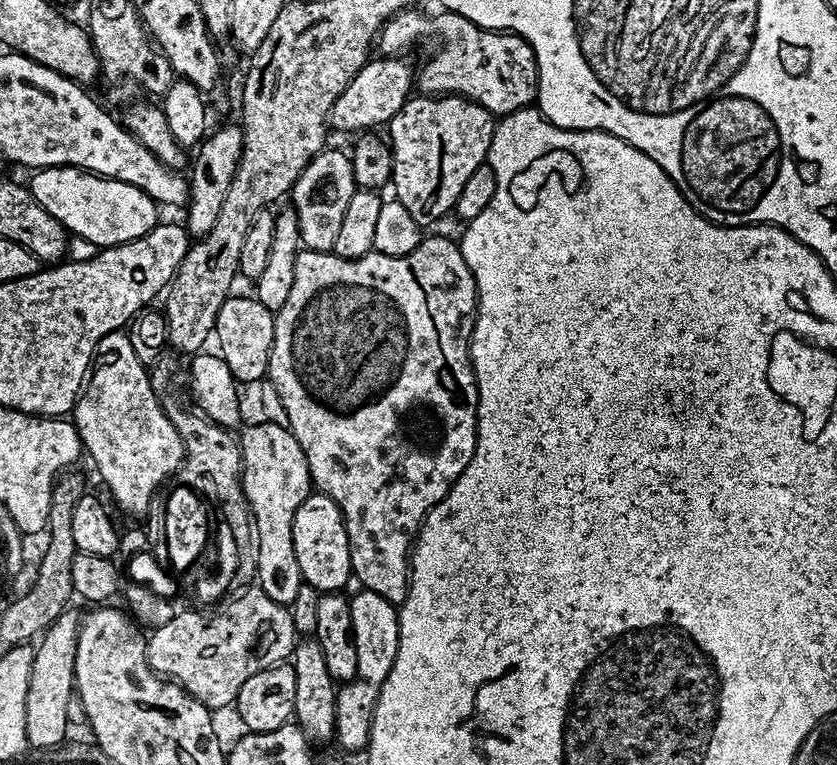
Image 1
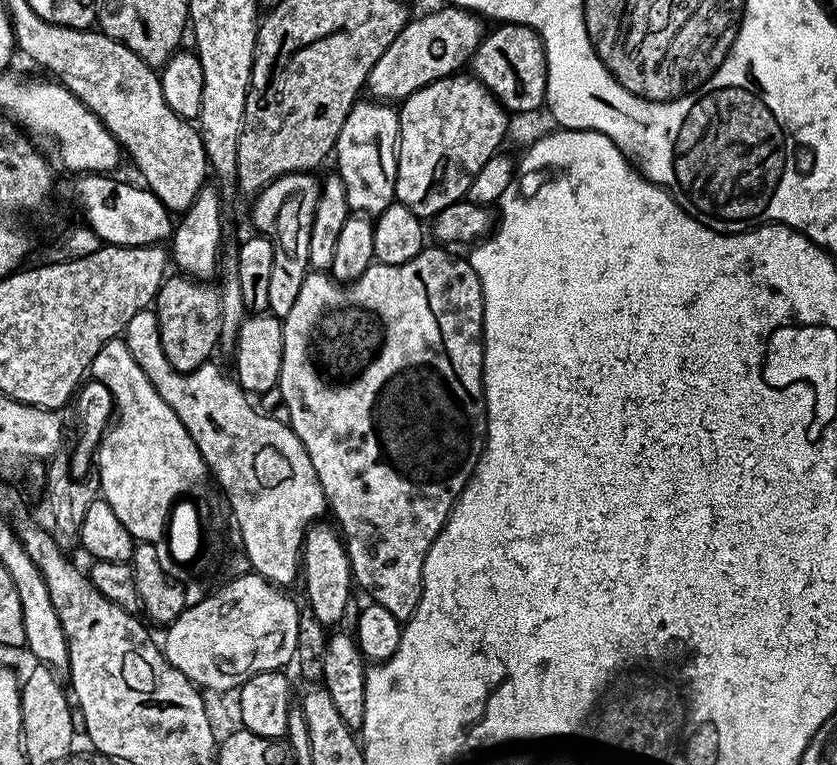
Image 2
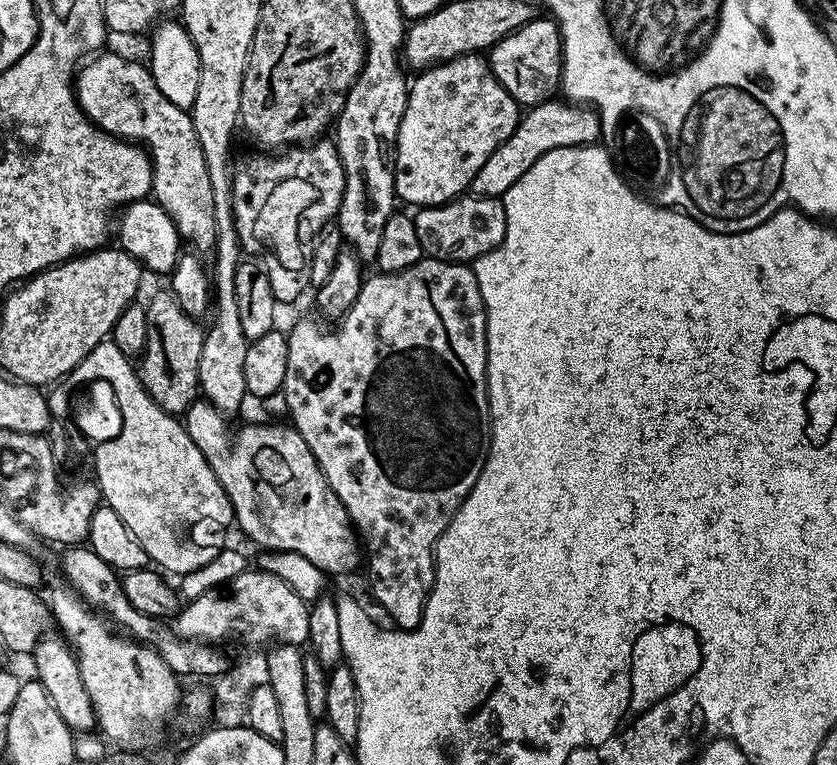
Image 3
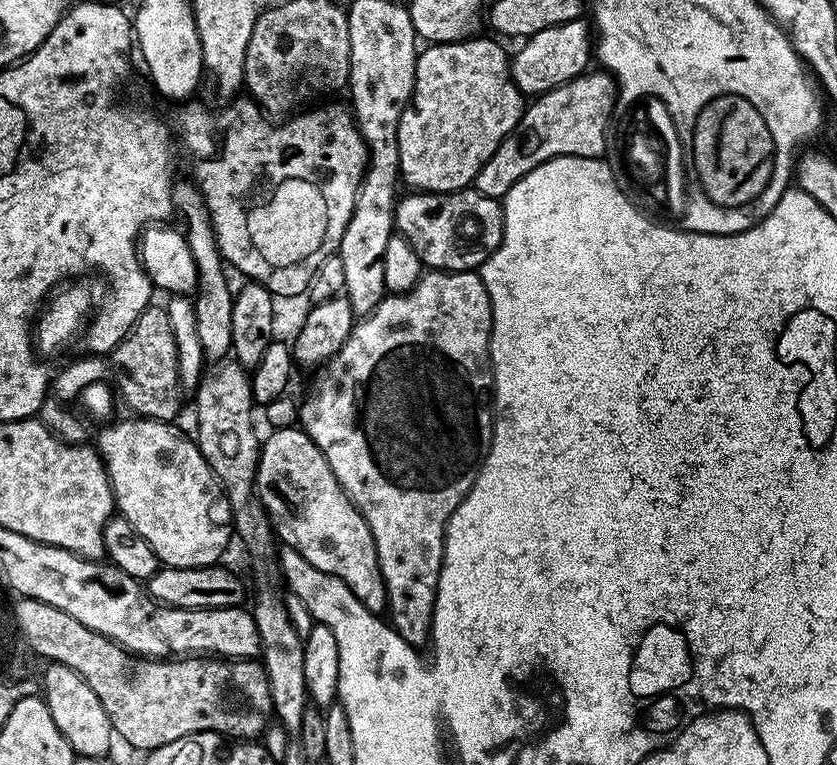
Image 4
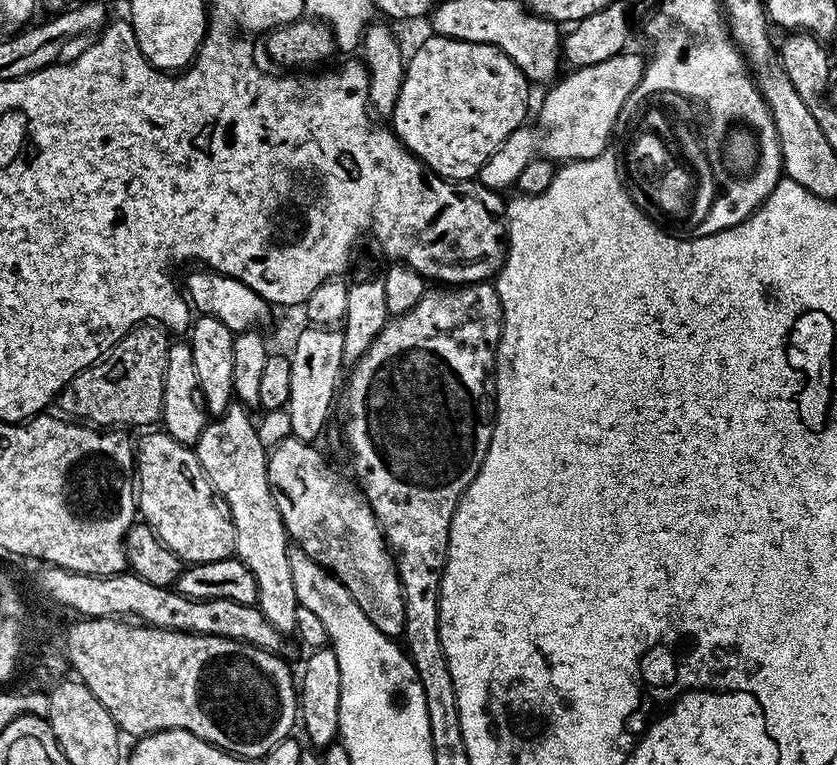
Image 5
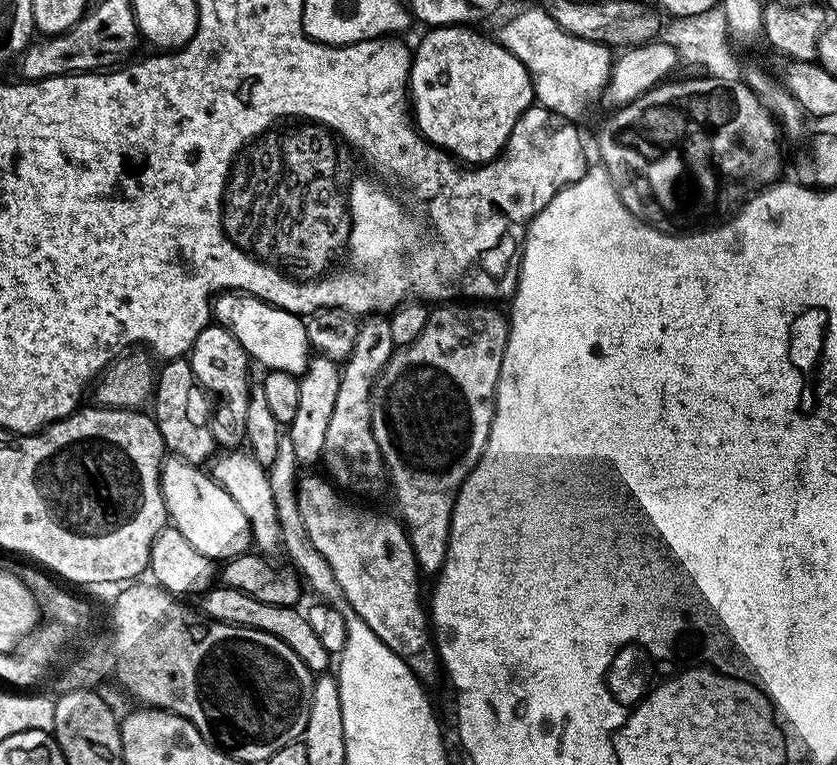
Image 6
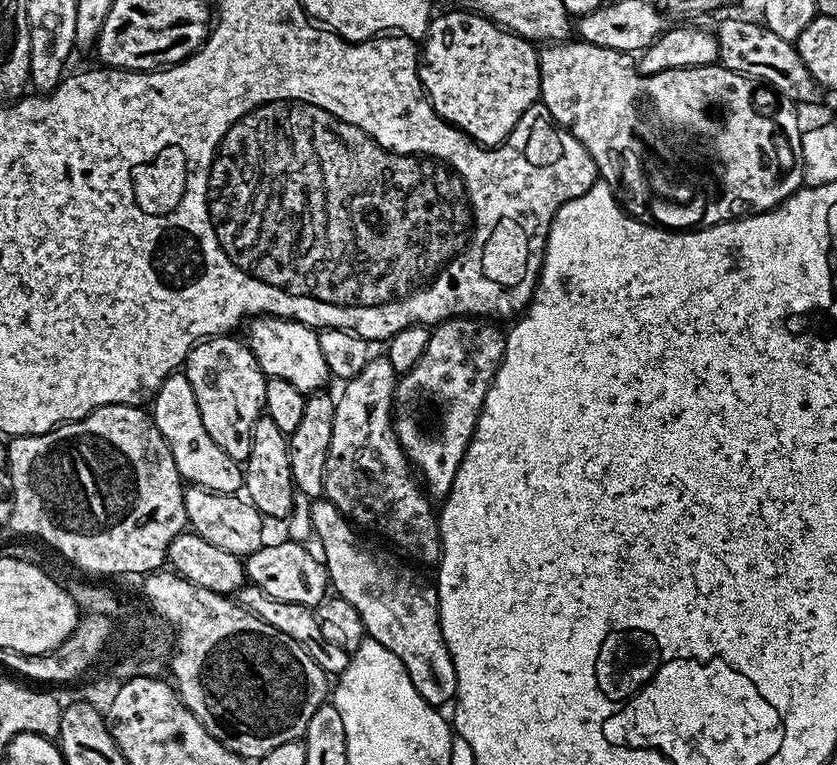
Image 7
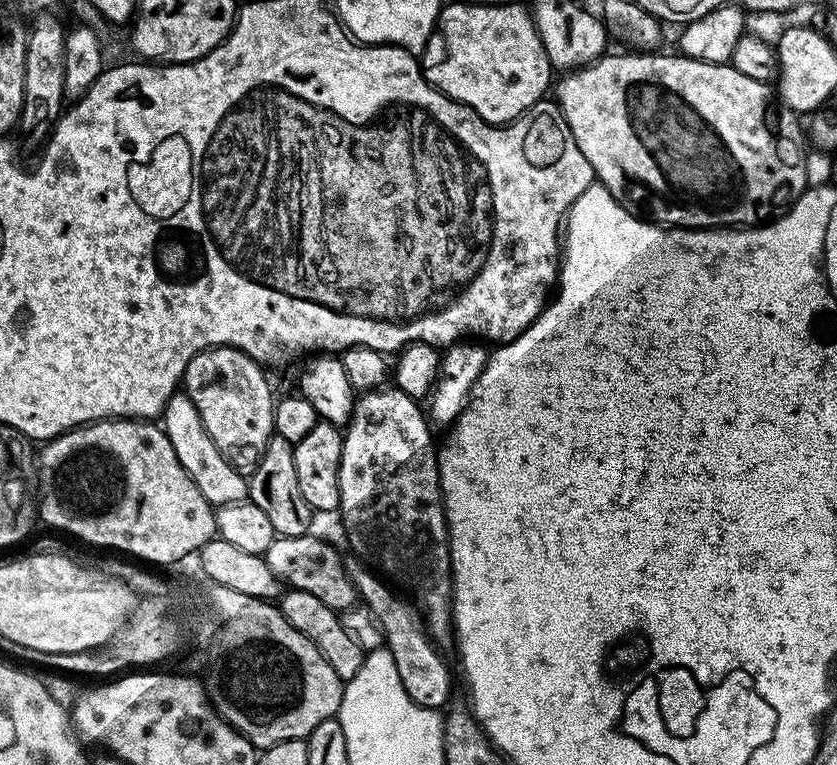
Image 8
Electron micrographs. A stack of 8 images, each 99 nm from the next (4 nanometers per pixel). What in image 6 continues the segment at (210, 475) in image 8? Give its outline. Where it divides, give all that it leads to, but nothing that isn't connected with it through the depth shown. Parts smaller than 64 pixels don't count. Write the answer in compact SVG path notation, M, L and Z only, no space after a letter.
M191 359L170 360L163 367L164 369L162 367L159 369L156 377L154 419L164 439L164 447L171 455L177 456L179 460L185 460L197 466L207 465L213 459L218 445L212 436L211 423L204 421L203 424L196 417L195 392L198 392L198 385Z

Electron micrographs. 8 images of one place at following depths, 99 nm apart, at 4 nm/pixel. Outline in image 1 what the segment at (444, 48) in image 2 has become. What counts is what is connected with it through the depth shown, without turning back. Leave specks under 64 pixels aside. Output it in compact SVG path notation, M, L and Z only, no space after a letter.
M399 55L384 56L383 58L369 59L368 63L362 66L362 70L358 70L358 74L354 74L354 78L350 82L350 86L346 86L346 90L342 90L342 94L338 94L338 102L334 102L332 107L332 115L330 124L333 129L336 128L340 132L352 132L351 134L364 134L369 130L376 130L381 126L387 125L394 118L394 114L398 114L398 110L402 110L402 106L414 92L414 68L404 61Z

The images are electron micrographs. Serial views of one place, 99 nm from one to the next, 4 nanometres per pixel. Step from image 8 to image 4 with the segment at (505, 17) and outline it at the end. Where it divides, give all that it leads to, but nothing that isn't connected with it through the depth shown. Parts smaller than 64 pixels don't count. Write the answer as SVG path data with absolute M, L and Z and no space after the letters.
M469 38L466 40L453 40L451 44L428 44L427 47L417 55L416 77L414 78L414 90L412 99L404 107L403 114L398 122L398 154L400 155L400 175L399 179L409 184L409 189L416 192L458 192L462 188L469 187L475 181L478 170L498 150L498 146L511 132L516 129L516 123L524 117L526 107L526 97L518 90L518 86L512 80L512 69L510 67L509 53L504 53L504 48L495 39L476 40Z

